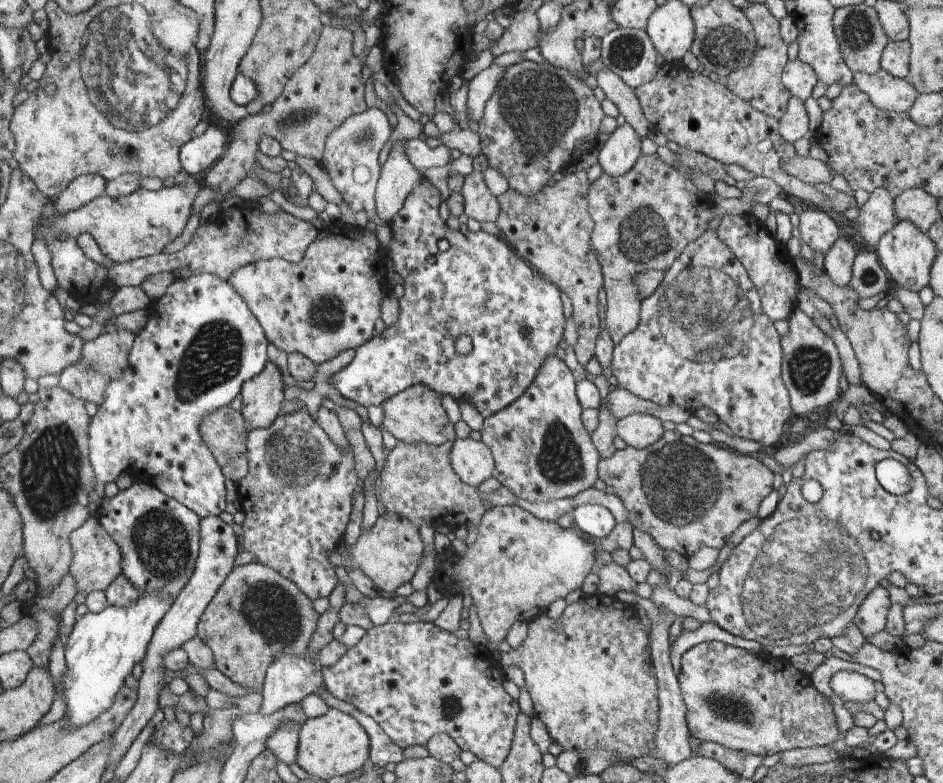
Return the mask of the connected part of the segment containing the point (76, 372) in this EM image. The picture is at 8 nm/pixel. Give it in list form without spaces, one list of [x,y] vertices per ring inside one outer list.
[[[116,328],[102,332],[92,341],[86,341],[82,360],[78,360],[76,364],[71,364],[60,373],[58,386],[73,393],[80,400],[94,402],[96,406],[100,406],[105,400],[105,391],[110,382],[118,380],[122,376],[122,372],[125,372],[129,366],[129,362],[126,360],[129,358],[130,348],[133,348],[132,340],[134,340],[134,334],[130,334],[130,330]]]

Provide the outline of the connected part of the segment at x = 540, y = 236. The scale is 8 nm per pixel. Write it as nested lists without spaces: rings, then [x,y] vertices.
[[[585,170],[564,175],[554,186],[546,186],[537,194],[524,196],[516,190],[508,190],[500,196],[501,212],[495,222],[500,229],[500,236],[504,238],[518,256],[528,264],[533,264],[539,274],[552,284],[558,284],[558,288],[570,298],[572,303],[572,318],[578,331],[578,342],[574,346],[577,361],[586,366],[594,356],[594,344],[600,336],[600,316],[598,316],[598,294],[604,286],[602,280],[602,265],[598,258],[594,258],[594,252],[590,248],[590,234],[593,234],[594,221],[589,212],[589,187],[590,182]]]

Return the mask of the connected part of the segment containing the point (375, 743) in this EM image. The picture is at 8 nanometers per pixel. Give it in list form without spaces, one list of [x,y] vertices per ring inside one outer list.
[[[362,711],[354,712],[352,716],[360,722],[362,728],[365,728],[369,734],[369,759],[376,767],[384,767],[389,763],[400,764],[400,762],[406,760],[404,749],[390,740],[390,737],[385,733],[385,729],[373,717],[364,714]]]

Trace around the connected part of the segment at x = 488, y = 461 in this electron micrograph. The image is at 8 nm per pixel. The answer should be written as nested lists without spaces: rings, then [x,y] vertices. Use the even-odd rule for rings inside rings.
[[[470,438],[454,441],[450,462],[454,472],[469,486],[479,487],[496,470],[496,461],[489,445]]]

